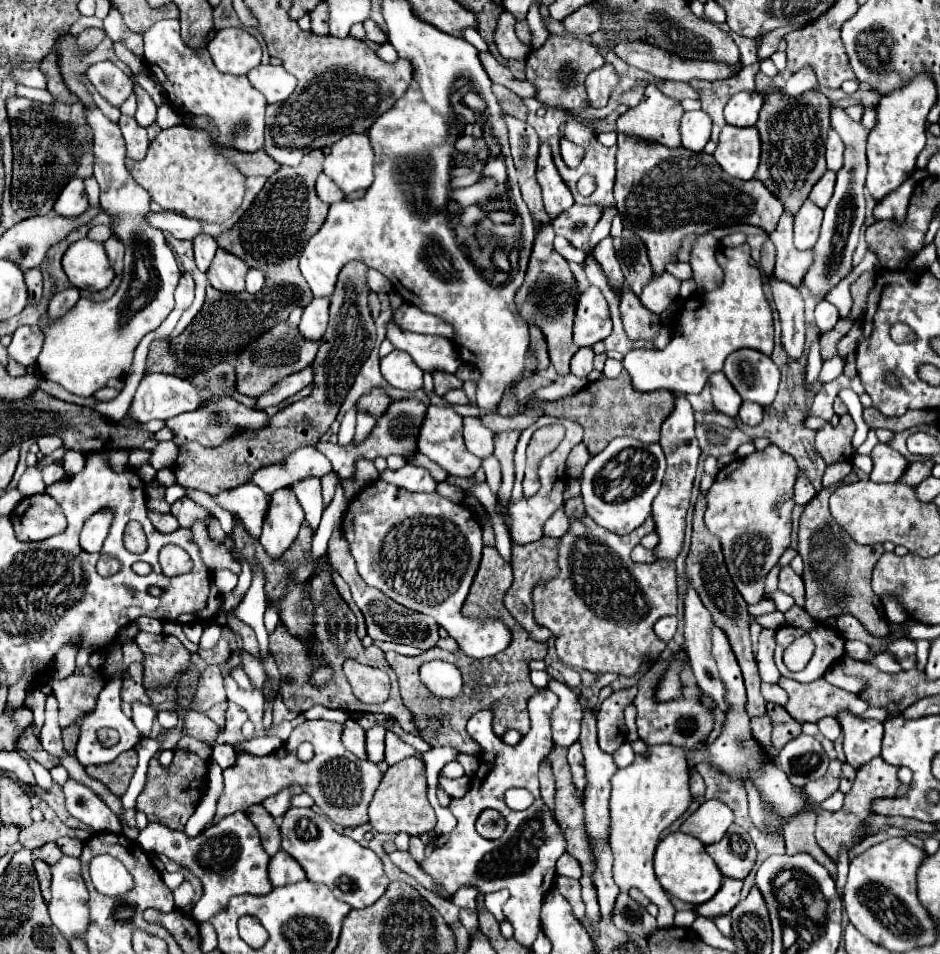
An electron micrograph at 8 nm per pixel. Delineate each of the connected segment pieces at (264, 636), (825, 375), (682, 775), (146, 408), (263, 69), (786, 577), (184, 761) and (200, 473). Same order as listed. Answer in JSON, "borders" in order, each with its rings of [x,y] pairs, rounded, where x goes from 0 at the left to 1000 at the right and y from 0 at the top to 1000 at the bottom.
{"borders":[[[[272,590],[272,594],[268,596],[268,613],[264,617],[264,622],[260,624],[257,632],[249,638],[249,647],[253,647],[255,651],[260,651],[262,655],[266,655],[274,668],[277,674],[277,684],[279,684],[279,695],[283,691],[283,682],[285,682],[285,661],[281,657],[281,640],[285,636],[283,630],[283,605],[281,605],[281,596],[277,594],[277,590]]],[[[894,374],[879,376],[877,383],[874,383],[874,389],[872,389],[872,393],[870,393],[870,401],[872,401],[872,404],[864,404],[862,410],[868,414],[881,399],[887,399],[887,397],[896,391],[896,387],[898,387],[898,376],[894,376]]],[[[696,781],[689,783],[689,794],[677,791],[677,798],[666,806],[657,806],[649,819],[649,888],[653,894],[653,923],[660,934],[677,930],[696,949],[700,949],[702,974],[717,972],[719,953],[696,917],[694,900],[702,882],[702,873],[723,854],[728,854],[736,840],[732,817],[734,808],[730,804],[728,785],[717,781]]],[[[160,391],[153,393],[149,406],[138,425],[138,437],[147,443],[157,443],[162,439],[181,439],[198,431],[206,431],[213,425],[213,408],[198,397]]],[[[274,68],[264,77],[264,83],[283,102],[285,108],[304,106],[315,91],[315,81],[309,79],[302,70],[291,68]]],[[[840,592],[832,594],[832,599],[830,599],[828,617],[834,619],[834,622],[838,622],[840,626],[845,626],[845,630],[847,630],[849,636],[855,636],[855,609],[853,609],[851,603],[847,603],[843,599]]],[[[194,783],[185,787],[185,798],[181,804],[172,804],[168,796],[162,796],[160,806],[157,806],[157,821],[147,835],[145,848],[153,850],[160,863],[170,861],[172,865],[179,865],[179,869],[194,871],[198,861],[209,850],[215,833],[219,831],[221,802],[223,802],[221,798],[215,798],[209,789],[194,785]]],[[[383,274],[370,276],[362,288],[351,318],[351,339],[343,353],[343,362],[334,376],[334,410],[330,416],[319,418],[317,422],[296,431],[285,439],[285,445],[274,452],[249,454],[240,464],[232,469],[217,469],[213,464],[200,464],[189,469],[189,479],[185,483],[185,498],[188,506],[223,517],[238,513],[249,513],[251,508],[264,506],[264,500],[281,487],[300,483],[306,475],[323,466],[336,466],[340,458],[351,450],[353,441],[360,435],[360,429],[377,401],[385,381],[398,366],[400,343],[391,324],[391,299],[389,299],[391,280]]]]}

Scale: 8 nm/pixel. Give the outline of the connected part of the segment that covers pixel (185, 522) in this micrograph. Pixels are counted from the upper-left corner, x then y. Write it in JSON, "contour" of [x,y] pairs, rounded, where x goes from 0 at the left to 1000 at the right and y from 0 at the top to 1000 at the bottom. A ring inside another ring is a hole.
{"contour":[[[200,521],[183,527],[183,536],[181,538],[189,544],[191,552],[198,552],[198,555],[202,555],[209,546],[215,546],[217,550],[221,550],[223,544],[226,544],[226,538],[221,534],[213,531],[211,527],[206,527]]]}

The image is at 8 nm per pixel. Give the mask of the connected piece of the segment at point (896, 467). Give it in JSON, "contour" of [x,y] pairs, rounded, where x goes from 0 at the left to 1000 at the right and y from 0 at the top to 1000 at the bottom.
{"contour":[[[934,464],[928,471],[926,479],[930,483],[930,492],[926,498],[928,504],[943,504],[943,506],[957,504],[957,500],[962,498],[962,492],[966,492],[968,487],[955,473],[951,473],[943,464]]]}

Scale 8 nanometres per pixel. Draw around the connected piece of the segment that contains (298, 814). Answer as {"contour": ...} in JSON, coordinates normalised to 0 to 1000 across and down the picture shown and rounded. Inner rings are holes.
{"contour":[[[309,846],[298,861],[300,890],[309,894],[334,926],[345,926],[362,942],[377,953],[387,953],[400,947],[413,932],[413,919],[398,892],[385,888],[372,877],[357,871],[353,861],[340,850]]]}

